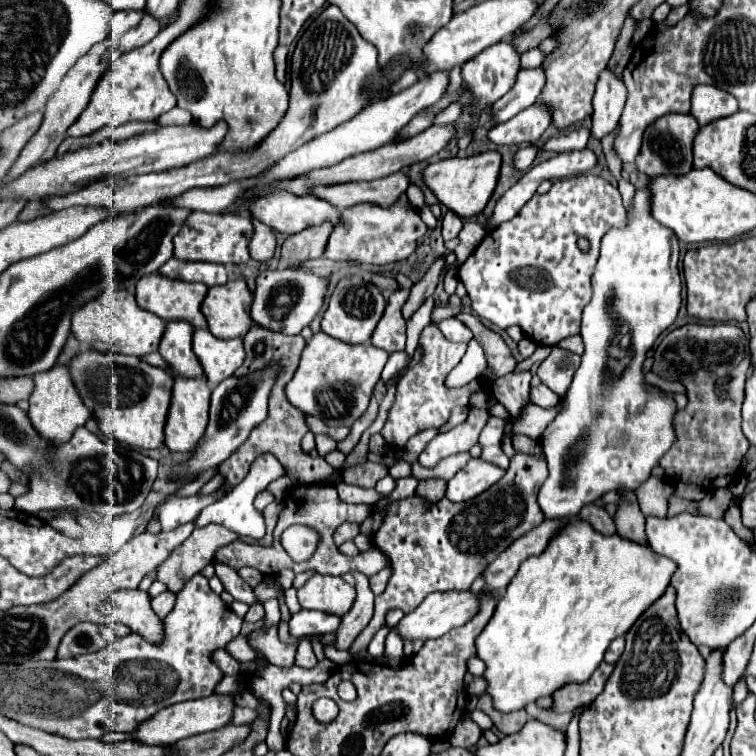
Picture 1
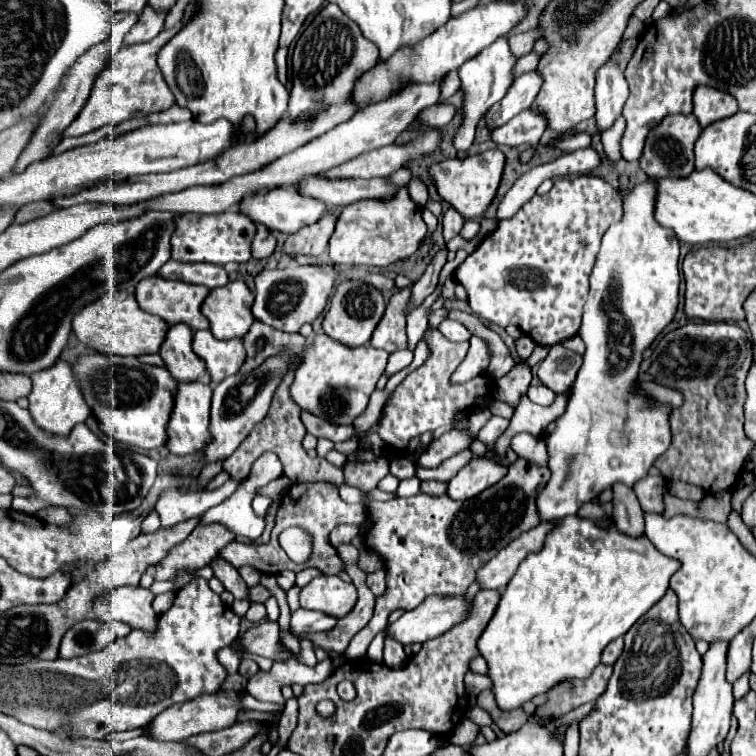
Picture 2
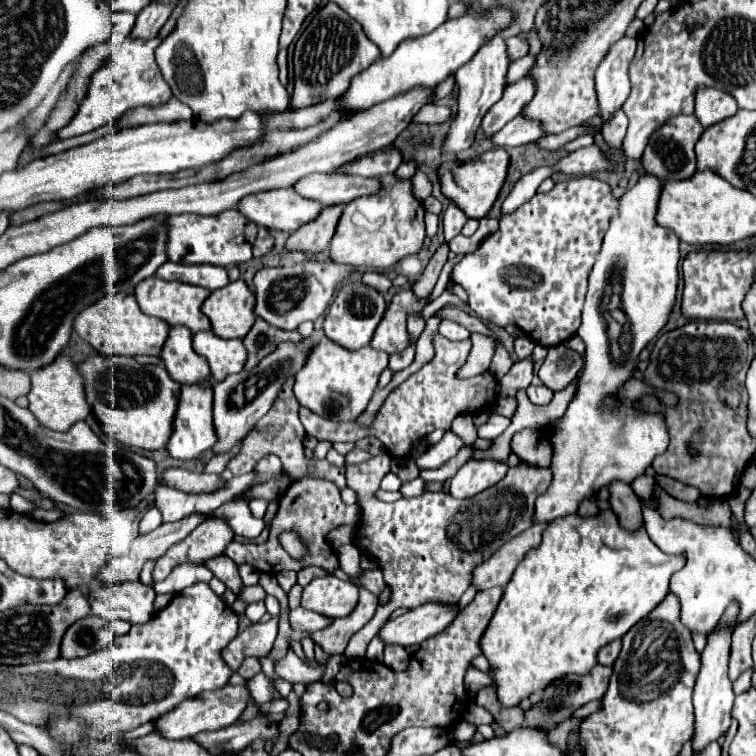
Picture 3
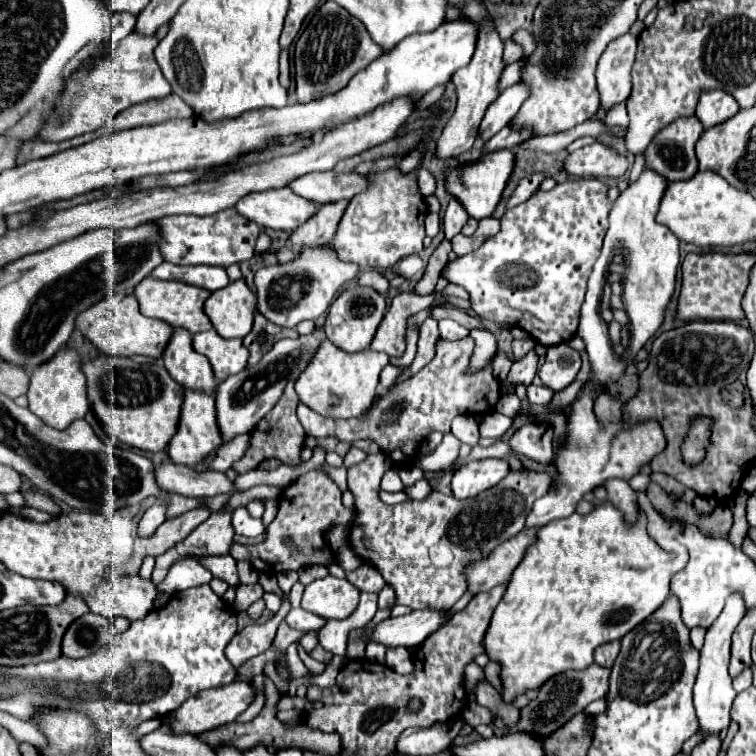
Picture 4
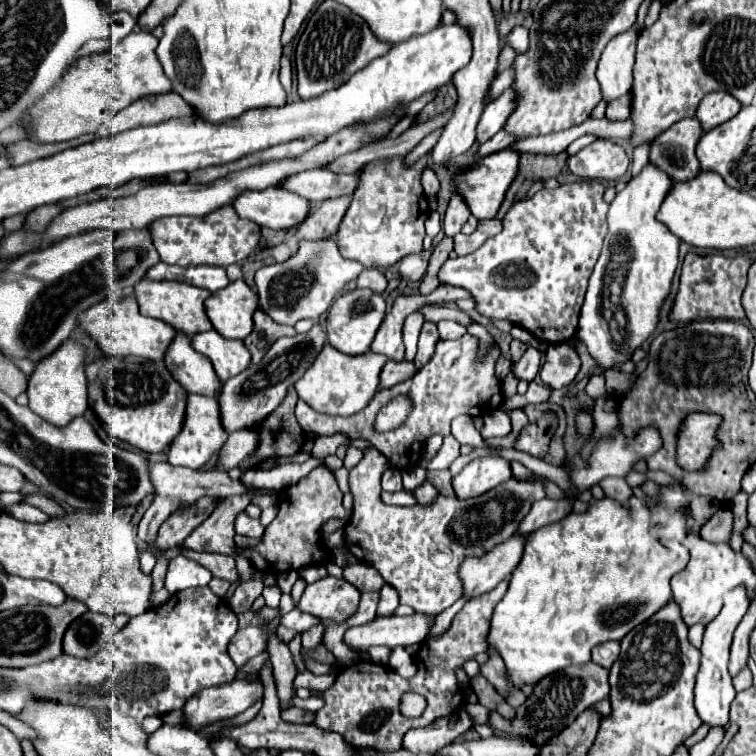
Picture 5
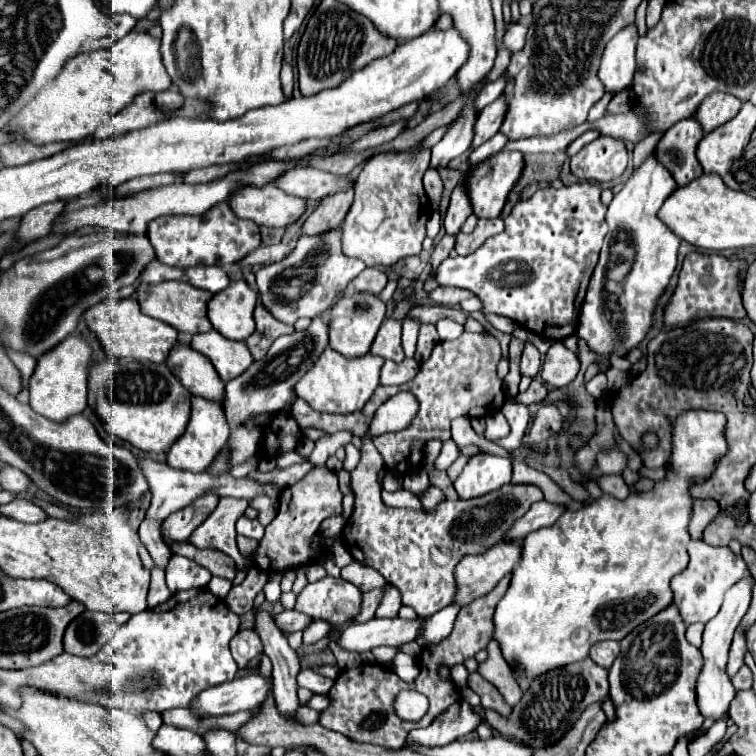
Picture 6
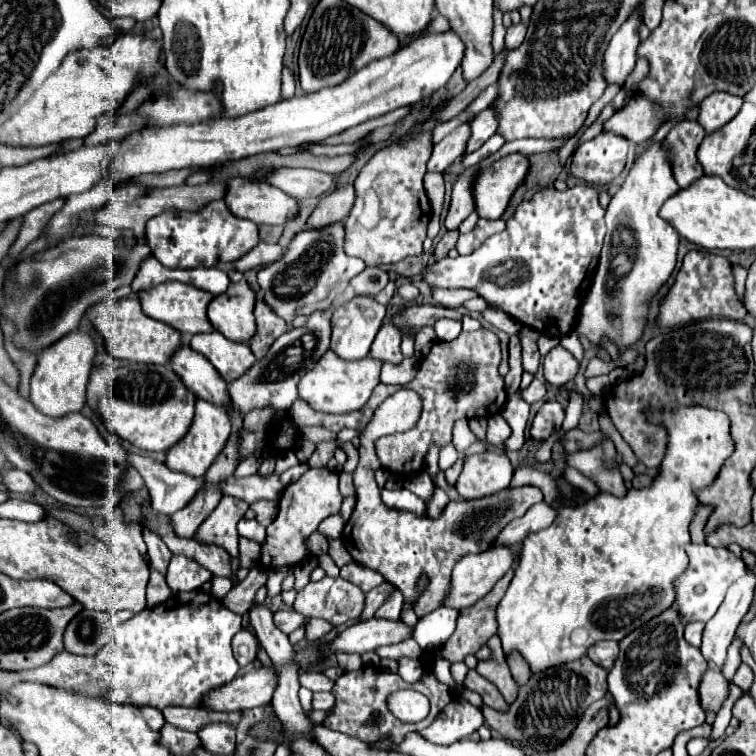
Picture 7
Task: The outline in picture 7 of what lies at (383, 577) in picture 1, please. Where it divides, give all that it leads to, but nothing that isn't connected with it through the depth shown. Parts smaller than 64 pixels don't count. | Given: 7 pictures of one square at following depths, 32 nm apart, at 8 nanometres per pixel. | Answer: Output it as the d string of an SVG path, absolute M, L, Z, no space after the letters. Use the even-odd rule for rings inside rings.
M350 562L348 566L344 566L340 570L340 576L352 584L356 584L362 592L368 592L376 586L380 586L384 582L384 578L376 572L376 570L370 570L358 562Z

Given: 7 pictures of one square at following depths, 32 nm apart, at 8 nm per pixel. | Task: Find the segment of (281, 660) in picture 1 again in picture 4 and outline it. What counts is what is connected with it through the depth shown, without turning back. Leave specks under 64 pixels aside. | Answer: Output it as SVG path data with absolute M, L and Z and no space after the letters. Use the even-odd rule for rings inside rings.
M286 596L281 602L280 610L266 624L250 624L242 632L238 632L224 650L228 662L234 668L240 668L248 658L264 654L272 646L276 630L290 610L290 602Z

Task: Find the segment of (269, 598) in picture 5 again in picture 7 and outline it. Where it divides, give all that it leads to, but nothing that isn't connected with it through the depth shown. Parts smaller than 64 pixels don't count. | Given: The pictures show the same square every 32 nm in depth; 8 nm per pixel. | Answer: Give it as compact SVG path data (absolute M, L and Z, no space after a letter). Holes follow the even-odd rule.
M278 568L276 572L268 572L268 582L266 582L266 590L268 590L268 598L274 598L280 594L280 584L284 580L284 576L288 576L292 572L292 568Z

